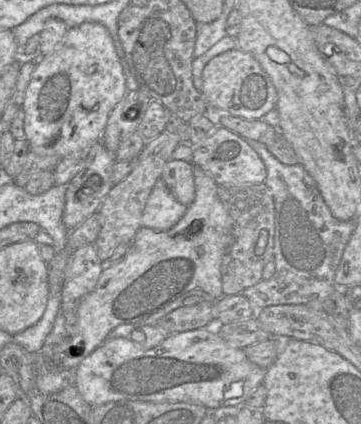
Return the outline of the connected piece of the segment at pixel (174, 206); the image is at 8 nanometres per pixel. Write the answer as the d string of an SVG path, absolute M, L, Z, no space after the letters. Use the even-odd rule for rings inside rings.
M159 179L147 200L141 225L159 231L168 230L179 222L187 209L188 207L177 201L168 186Z

